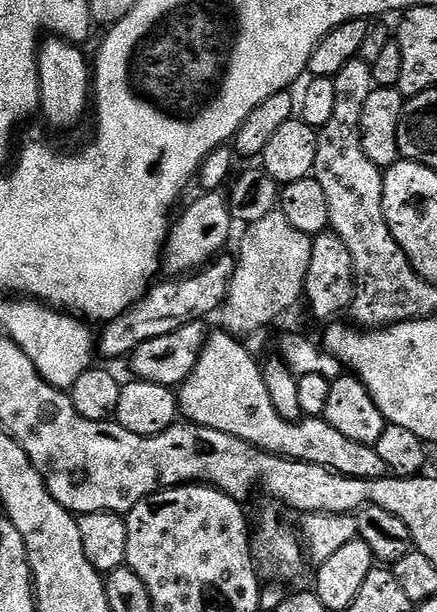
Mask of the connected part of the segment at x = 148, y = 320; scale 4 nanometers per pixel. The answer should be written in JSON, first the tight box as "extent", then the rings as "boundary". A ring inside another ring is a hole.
{"extent":[97,253,236,359],"boundary":[[[220,253],[190,276],[179,276],[174,280],[167,280],[171,282],[160,281],[152,285],[138,304],[102,327],[103,335],[100,333],[97,338],[98,353],[107,358],[126,359],[138,346],[145,344],[145,340],[154,340],[156,336],[177,332],[177,328],[188,326],[190,322],[206,319],[206,314],[214,315],[223,305],[230,281],[233,280],[236,255],[227,253]]]}

